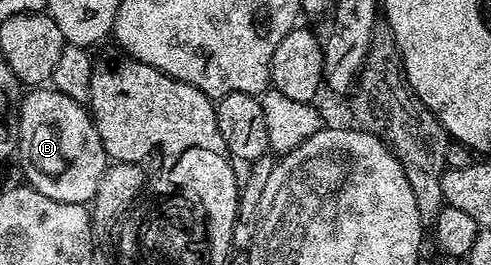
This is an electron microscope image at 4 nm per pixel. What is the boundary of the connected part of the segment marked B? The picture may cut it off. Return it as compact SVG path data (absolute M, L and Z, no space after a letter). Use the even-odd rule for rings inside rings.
M32 89L20 100L20 145L18 160L24 166L27 186L54 201L67 203L91 204L98 193L104 171L110 166L102 137L98 137L96 122L91 117L89 108L81 100L71 99L66 93L55 89Z

